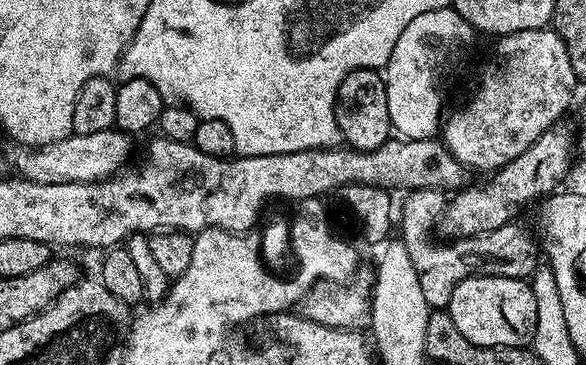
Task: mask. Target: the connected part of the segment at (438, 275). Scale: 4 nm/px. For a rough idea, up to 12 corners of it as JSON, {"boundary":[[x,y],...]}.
{"boundary":[[411,189],[398,227],[429,308],[471,275],[528,277],[538,243],[515,222],[432,240],[445,192]]}

